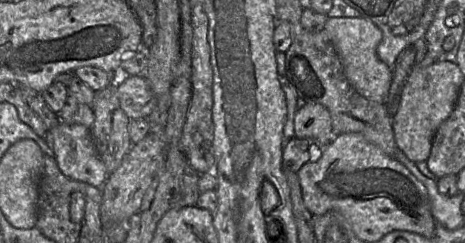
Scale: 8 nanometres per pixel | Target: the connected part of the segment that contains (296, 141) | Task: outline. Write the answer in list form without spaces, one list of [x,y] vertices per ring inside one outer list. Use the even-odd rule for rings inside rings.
[[[293,137],[287,140],[283,146],[283,170],[297,173],[304,164],[316,162],[320,159],[332,139],[320,141]]]

